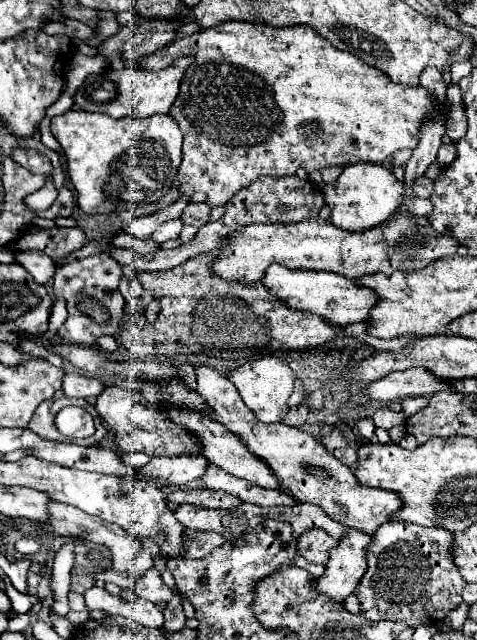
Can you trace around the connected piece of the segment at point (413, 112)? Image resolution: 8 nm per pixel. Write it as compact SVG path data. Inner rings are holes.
M225 22L213 28L203 28L191 36L185 38L177 38L171 44L167 44L165 48L153 52L151 56L143 58L141 62L137 60L123 60L125 68L145 68L145 70L157 71L172 65L175 58L179 56L193 56L193 64L185 70L185 80L181 82L181 90L179 96L175 100L175 104L171 106L171 116L173 120L177 120L181 132L183 132L183 160L181 166L177 170L177 182L179 182L179 192L181 196L191 196L193 192L205 192L207 194L207 204L209 206L223 206L231 200L233 194L237 194L241 190L241 186L245 186L245 182L253 182L253 178L259 176L293 176L297 172L297 168L305 168L307 172L315 172L315 170L323 170L325 166L343 166L343 164L355 164L355 162L371 162L371 164L381 164L385 158L389 158L393 152L397 152L399 148L415 148L417 146L417 132L421 122L433 114L433 110L437 110L437 104L433 102L431 94L423 88L413 88L413 94L405 92L403 84L393 84L389 82L389 78L385 78L385 74L381 74L377 68L367 66L365 62L361 62L357 56L349 54L349 52L341 52L337 48L331 46L331 42L327 42L325 38L321 38L317 34L317 30L309 28L309 26L287 26L287 28L273 28L269 24L257 24L257 22Z

